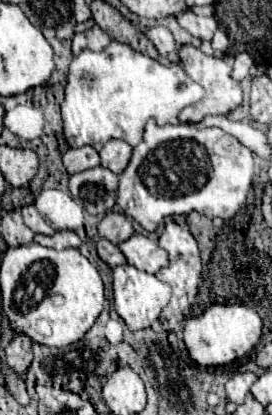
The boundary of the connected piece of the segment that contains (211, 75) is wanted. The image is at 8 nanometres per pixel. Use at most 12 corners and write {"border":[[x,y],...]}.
{"border":[[195,46],[179,58],[187,76],[205,88],[205,98],[187,106],[181,122],[229,114],[241,100],[231,66]]}

